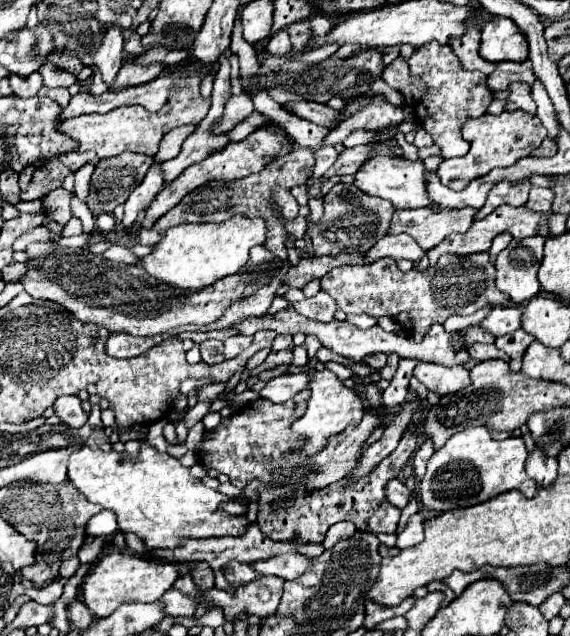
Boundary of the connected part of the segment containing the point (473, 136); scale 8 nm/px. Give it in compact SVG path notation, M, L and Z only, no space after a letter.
M514 110L502 112L500 116L484 114L482 118L474 118L466 122L466 126L462 128L462 136L464 140L468 140L470 152L462 158L444 158L436 170L442 184L450 186L452 190L462 190L470 180L488 174L492 168L506 168L512 166L518 158L530 156L542 144L548 132L536 114Z

